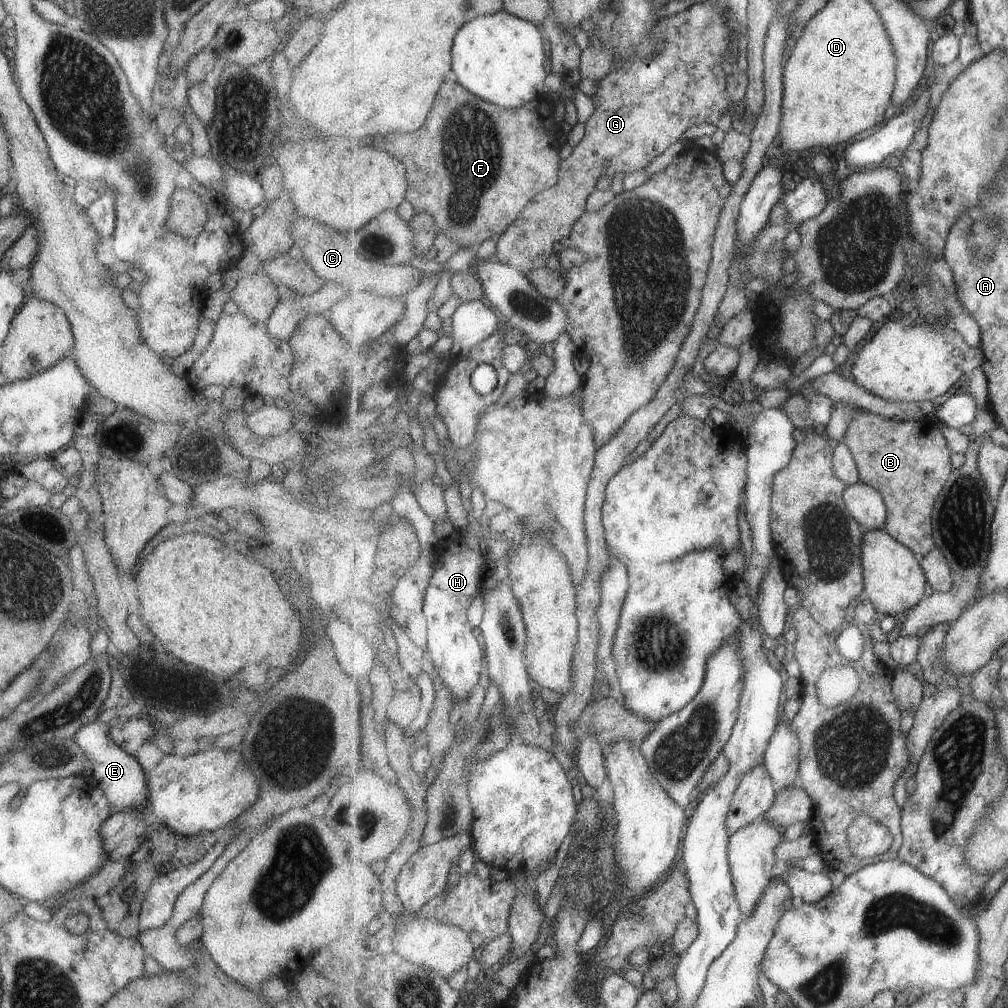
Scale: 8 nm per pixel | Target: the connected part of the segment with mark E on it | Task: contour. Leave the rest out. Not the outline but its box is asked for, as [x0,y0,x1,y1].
[73,719,148,812]

